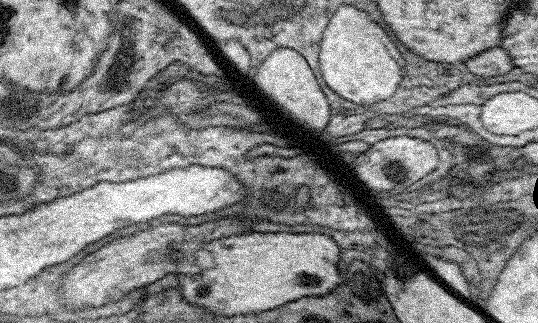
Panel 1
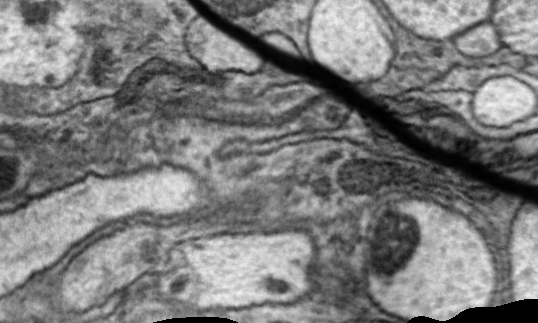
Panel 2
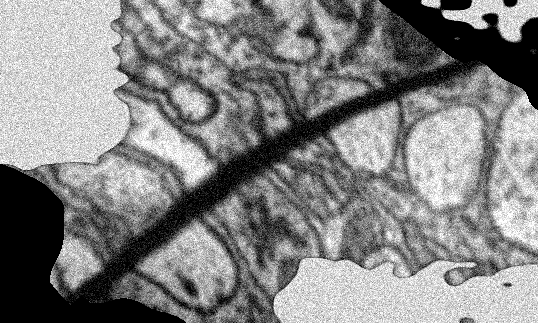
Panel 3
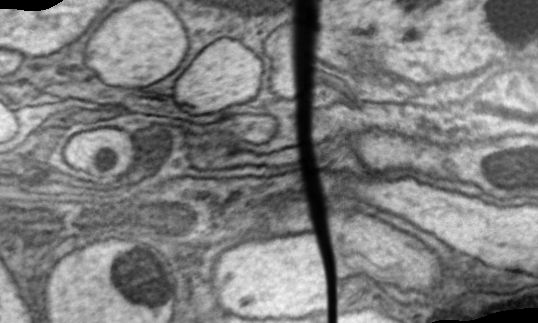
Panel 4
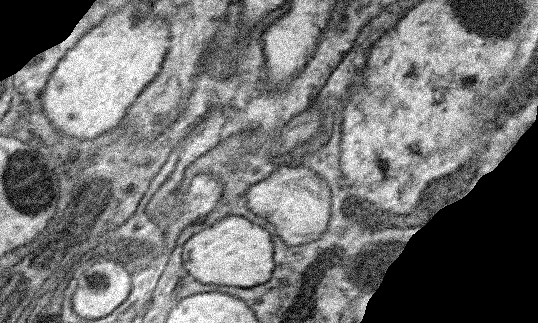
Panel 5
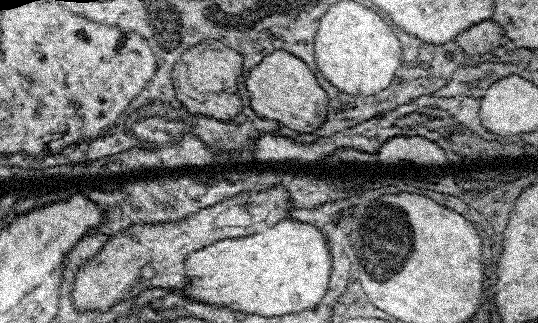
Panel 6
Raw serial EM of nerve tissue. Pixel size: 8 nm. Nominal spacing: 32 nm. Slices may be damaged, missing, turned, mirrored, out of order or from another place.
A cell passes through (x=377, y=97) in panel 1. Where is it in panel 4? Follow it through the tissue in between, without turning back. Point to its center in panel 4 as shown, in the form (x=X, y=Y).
(x=139, y=47)

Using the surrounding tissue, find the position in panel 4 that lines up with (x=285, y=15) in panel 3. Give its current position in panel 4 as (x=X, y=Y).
(x=337, y=22)

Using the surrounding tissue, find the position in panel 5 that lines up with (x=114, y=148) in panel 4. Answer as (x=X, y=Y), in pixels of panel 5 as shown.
(x=113, y=279)

